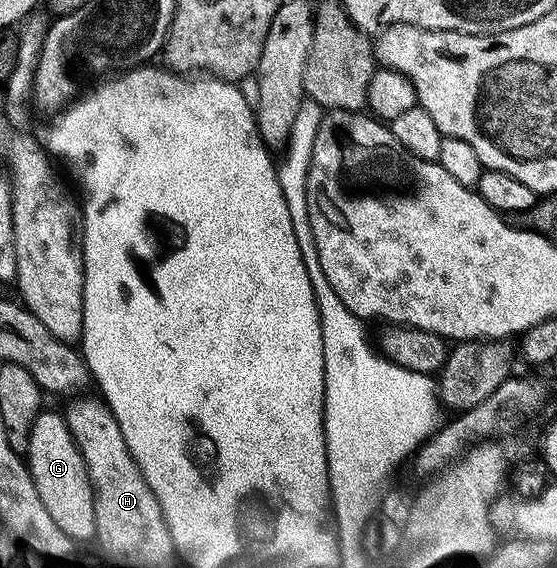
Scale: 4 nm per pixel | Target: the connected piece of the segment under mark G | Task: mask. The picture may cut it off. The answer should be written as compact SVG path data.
M44 410L34 422L30 430L26 463L38 495L47 513L54 518L55 525L73 542L91 541L96 534L92 479L88 477L88 468L84 465L78 446L72 441L68 423L59 411Z

